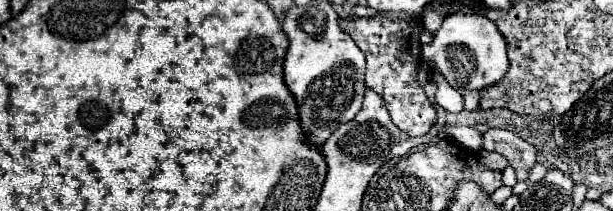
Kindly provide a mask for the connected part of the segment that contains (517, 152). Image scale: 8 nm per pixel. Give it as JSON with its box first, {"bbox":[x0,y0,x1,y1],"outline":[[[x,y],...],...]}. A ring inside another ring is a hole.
{"bbox":[483,127,537,181],"outline":[[[493,127],[483,135],[483,149],[505,155],[509,163],[515,167],[517,181],[527,179],[527,171],[533,167],[537,159],[535,145],[523,141],[517,133],[501,127]]]}

